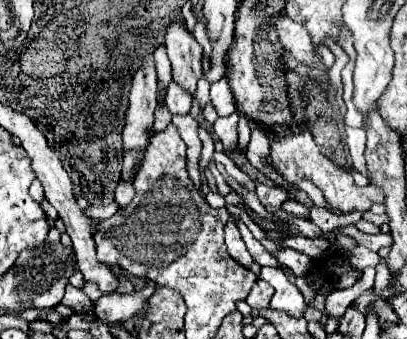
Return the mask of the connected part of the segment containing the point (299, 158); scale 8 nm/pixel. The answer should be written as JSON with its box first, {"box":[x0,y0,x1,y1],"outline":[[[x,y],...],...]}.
{"box":[270,132,384,213],"outline":[[[300,132],[300,134],[292,134],[292,136],[272,136],[272,148],[270,148],[270,158],[272,164],[282,172],[282,176],[296,184],[300,180],[312,180],[322,192],[326,202],[332,208],[338,208],[344,213],[350,213],[352,210],[370,210],[372,204],[382,204],[384,202],[384,192],[380,192],[378,188],[374,188],[374,184],[360,188],[354,184],[352,174],[346,172],[344,168],[336,166],[330,158],[326,158],[320,148],[316,146],[316,142],[312,140],[310,132]]]}

